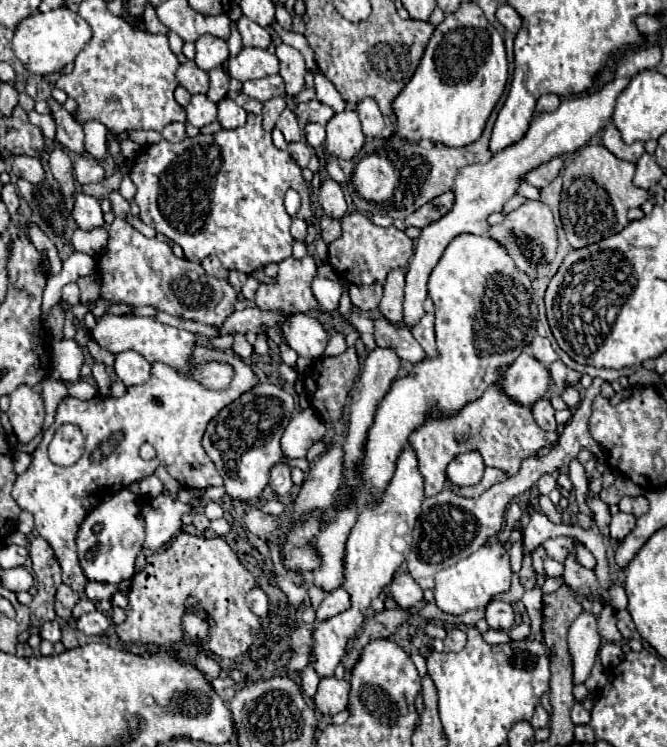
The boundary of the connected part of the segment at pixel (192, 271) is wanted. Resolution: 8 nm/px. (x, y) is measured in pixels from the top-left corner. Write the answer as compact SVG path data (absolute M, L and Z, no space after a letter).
M119 191L112 192L109 200L115 220L109 226L107 248L99 256L101 296L109 298L111 302L115 300L133 306L153 306L161 312L219 328L235 312L235 288L231 288L227 280L205 274L201 264L177 258L165 240L147 238L131 228L125 222L125 214L130 213L130 203Z

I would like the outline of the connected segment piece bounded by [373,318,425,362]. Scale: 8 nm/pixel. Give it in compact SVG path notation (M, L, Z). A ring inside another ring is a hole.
M375 318L375 342L381 348L393 348L399 358L407 360L407 362L419 362L425 358L423 348L417 344L417 340L411 336L409 328L403 326L395 326L391 320L387 318Z

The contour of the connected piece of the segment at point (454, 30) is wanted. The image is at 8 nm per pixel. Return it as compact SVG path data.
M463 2L453 14L447 14L445 20L435 28L413 78L393 100L395 136L409 142L421 142L421 140L441 142L453 148L463 148L467 144L473 144L483 134L485 122L505 90L507 76L509 72L507 72L505 44L501 34L487 22L483 10L475 2Z

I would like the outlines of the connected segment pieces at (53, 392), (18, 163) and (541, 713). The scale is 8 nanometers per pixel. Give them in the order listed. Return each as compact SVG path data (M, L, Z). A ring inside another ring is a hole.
M45 378L43 380L43 392L41 392L43 400L45 400L45 408L47 408L47 420L43 424L43 430L49 428L49 424L53 422L53 414L57 410L57 406L61 400L65 400L67 394L67 384L65 382L55 382L53 378Z
M13 156L11 172L17 178L29 180L31 184L39 184L45 178L45 172L43 172L39 158L31 158L31 156Z
M541 704L535 708L535 714L533 714L533 718L531 718L531 724L533 724L535 730L549 726L549 714L547 714L547 710L545 710Z

